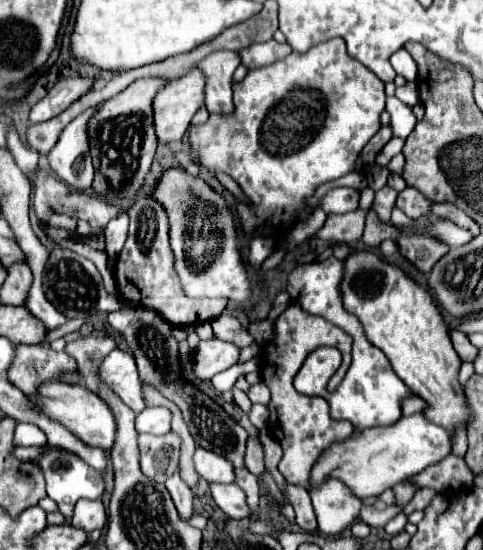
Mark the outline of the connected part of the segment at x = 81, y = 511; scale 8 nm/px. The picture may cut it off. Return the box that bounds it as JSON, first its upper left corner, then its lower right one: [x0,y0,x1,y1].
[70,500,106,532]

